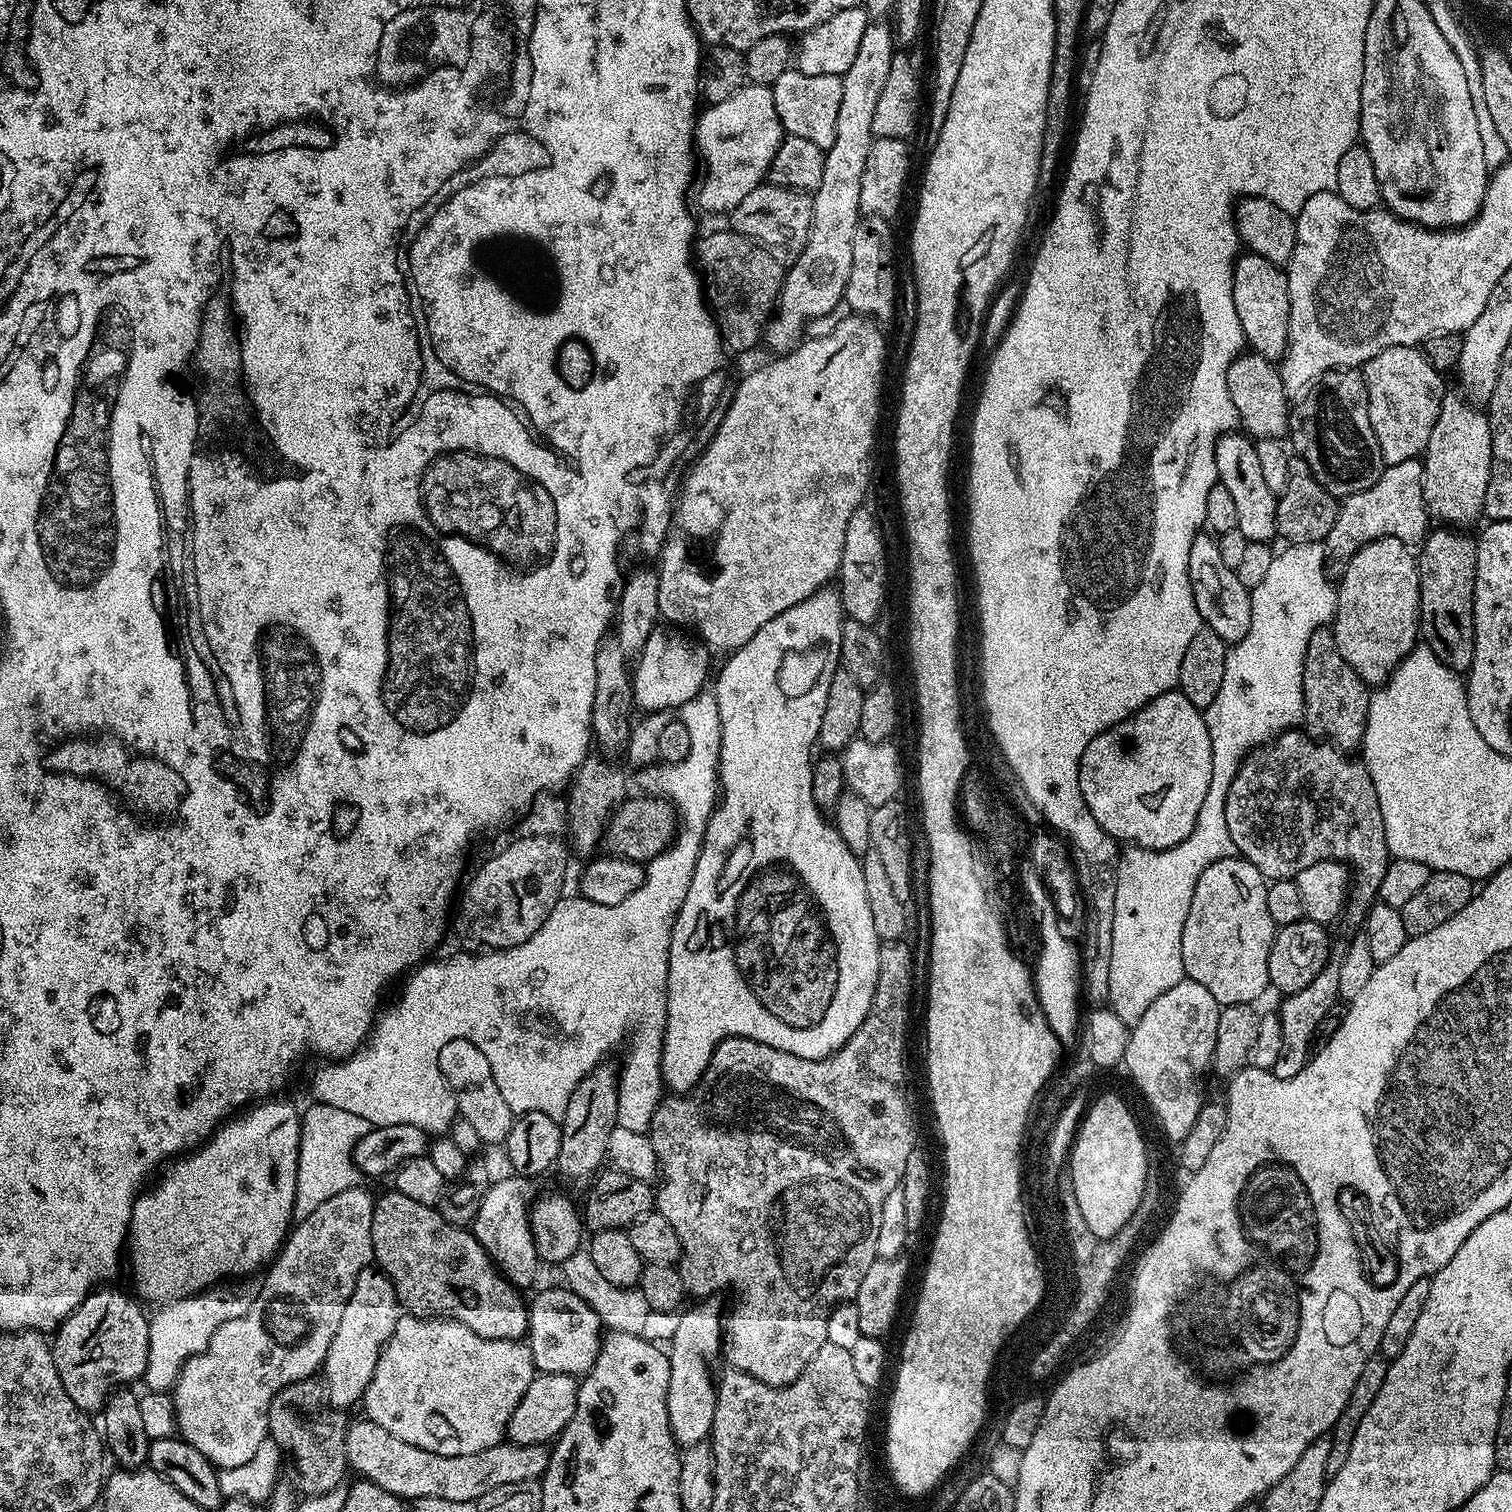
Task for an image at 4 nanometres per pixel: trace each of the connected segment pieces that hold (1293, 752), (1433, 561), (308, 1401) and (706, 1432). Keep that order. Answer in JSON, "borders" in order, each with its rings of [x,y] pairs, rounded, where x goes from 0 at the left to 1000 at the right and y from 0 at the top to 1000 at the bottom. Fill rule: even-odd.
{"borders":[[[[853,483],[844,487],[841,492],[837,492],[835,495],[826,497],[825,501],[821,505],[819,512],[816,517],[813,517],[813,522],[811,525],[811,546],[813,549],[815,560],[822,568],[827,569],[836,580],[839,583],[851,582],[856,580],[857,577],[863,575],[870,571],[875,569],[884,569],[886,571],[890,571],[893,575],[894,585],[891,592],[890,606],[897,610],[897,612],[901,612],[903,606],[905,605],[905,601],[911,597],[914,586],[914,581],[917,581],[917,575],[919,571],[918,560],[917,560],[917,549],[914,544],[914,536],[911,533],[911,525],[909,522],[909,517],[905,511],[905,507],[899,502],[895,501],[891,497],[881,494],[878,491],[868,489],[867,487],[860,483]]],[[[958,348],[945,351],[940,358],[942,363],[938,365],[939,376],[938,420],[957,442],[964,446],[970,445],[975,435],[975,388],[976,387],[976,357],[968,354],[968,351]]],[[[206,911],[194,914],[184,922],[181,922],[181,927],[179,927],[179,935],[177,936],[177,948],[179,952],[185,957],[186,961],[193,962],[196,968],[196,974],[198,976],[198,986],[204,989],[217,988],[218,985],[226,983],[228,981],[228,974],[231,973],[229,965],[229,948],[231,941],[231,937],[226,932],[220,931],[217,928],[214,916],[211,912]]],[[[463,861],[461,865],[456,868],[449,868],[450,874],[444,881],[444,890],[441,890],[442,900],[443,901],[443,917],[440,922],[440,935],[443,938],[443,946],[448,956],[457,956],[458,955],[466,954],[471,948],[471,941],[472,940],[472,933],[474,932],[474,915],[472,915],[472,907],[468,905],[468,899],[473,897],[476,897],[478,894],[478,868],[474,861]]]]}

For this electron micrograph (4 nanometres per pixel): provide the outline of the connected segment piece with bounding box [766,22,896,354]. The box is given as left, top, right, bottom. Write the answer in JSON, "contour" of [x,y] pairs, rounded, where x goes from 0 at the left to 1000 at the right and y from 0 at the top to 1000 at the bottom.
{"contour":[[[586,15],[575,15],[569,26],[569,31],[562,45],[557,50],[557,71],[554,73],[554,89],[552,97],[545,101],[544,120],[537,130],[537,151],[533,165],[519,179],[519,188],[512,208],[507,215],[507,226],[518,234],[524,232],[532,224],[532,216],[534,209],[545,209],[552,205],[558,198],[558,192],[562,184],[565,171],[565,155],[570,145],[568,128],[570,125],[570,114],[577,94],[578,72],[583,56],[589,50],[589,44],[593,36],[593,22]]]}

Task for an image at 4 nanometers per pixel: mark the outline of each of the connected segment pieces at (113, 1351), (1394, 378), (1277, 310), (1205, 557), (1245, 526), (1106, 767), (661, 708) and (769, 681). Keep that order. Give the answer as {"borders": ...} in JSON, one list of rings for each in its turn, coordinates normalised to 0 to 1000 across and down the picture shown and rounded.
{"borders":[[[[69,854],[59,854],[33,886],[36,906],[44,917],[44,922],[46,922],[49,930],[59,935],[65,935],[77,919],[89,916],[99,898],[99,871],[93,866],[93,860],[82,854]]],[[[919,229],[901,241],[905,261],[906,282],[911,290],[916,308],[941,302],[946,284],[951,279],[951,271],[956,259],[956,249],[942,236],[937,229]]],[[[821,169],[815,176],[815,196],[825,229],[830,235],[842,239],[846,239],[852,230],[853,213],[853,194],[850,178],[837,173],[837,171],[834,169]]],[[[792,353],[788,359],[790,366],[787,380],[788,392],[792,401],[794,411],[812,427],[818,426],[827,417],[827,403],[828,403],[828,392],[821,385],[819,385],[817,376],[808,372],[808,366],[804,365],[804,357],[799,353]]],[[[815,284],[810,286],[804,290],[803,298],[804,304],[804,313],[806,319],[811,321],[811,325],[814,327],[817,333],[819,339],[819,351],[826,358],[835,358],[835,360],[845,356],[844,351],[844,333],[845,326],[837,321],[835,313],[835,306],[832,306],[832,298],[830,293],[822,285]]],[[[776,456],[763,462],[760,466],[753,468],[747,475],[745,475],[742,478],[736,480],[736,481],[731,482],[729,485],[726,485],[726,488],[724,488],[721,491],[721,493],[718,493],[718,496],[716,499],[714,509],[713,509],[713,520],[716,522],[716,528],[718,530],[721,538],[724,540],[724,544],[726,544],[726,546],[729,546],[729,549],[731,552],[734,552],[736,556],[746,556],[743,557],[752,561],[764,561],[767,562],[779,560],[779,557],[782,557],[788,551],[790,546],[792,544],[792,536],[795,536],[795,530],[798,530],[798,522],[800,522],[801,514],[800,483],[796,477],[796,470],[791,468],[790,465],[784,462],[784,459],[780,456]]],[[[435,414],[430,419],[430,422],[427,423],[427,427],[423,432],[420,438],[418,448],[418,464],[419,466],[424,472],[440,471],[443,468],[449,470],[452,465],[456,464],[462,459],[466,457],[466,452],[469,452],[468,441],[471,439],[472,432],[470,431],[468,426],[464,425],[460,420],[456,419],[454,417],[450,417],[447,414]]],[[[546,388],[542,391],[539,392],[536,396],[528,398],[528,401],[522,401],[522,403],[517,403],[517,406],[515,406],[515,409],[509,409],[509,411],[507,411],[507,414],[504,414],[504,417],[501,417],[501,419],[499,419],[499,422],[496,422],[496,425],[493,425],[490,429],[486,429],[482,433],[484,435],[477,440],[476,446],[474,448],[473,446],[472,448],[472,452],[474,450],[472,460],[474,463],[475,474],[477,476],[477,495],[475,497],[475,524],[476,527],[475,531],[471,535],[471,540],[468,542],[468,546],[466,550],[466,558],[463,561],[462,570],[459,573],[456,589],[454,589],[454,594],[451,597],[447,609],[444,610],[444,620],[442,626],[442,670],[440,671],[439,691],[437,692],[437,711],[440,718],[447,724],[456,722],[462,716],[470,702],[470,700],[472,697],[472,694],[478,688],[483,685],[496,687],[499,689],[504,689],[507,692],[512,692],[515,694],[520,694],[520,697],[525,697],[528,700],[533,700],[534,701],[543,701],[547,698],[551,698],[563,686],[565,681],[567,681],[567,679],[570,679],[570,676],[574,673],[575,663],[578,660],[578,655],[581,649],[581,631],[582,630],[583,622],[581,620],[581,615],[578,615],[578,606],[575,605],[575,597],[573,595],[571,573],[569,567],[567,564],[563,563],[562,560],[560,560],[560,557],[557,557],[552,544],[539,532],[538,524],[536,522],[538,505],[537,494],[539,493],[540,489],[542,487],[543,489],[544,482],[546,481],[545,473],[546,472],[546,462],[549,459],[549,448],[552,448],[552,446],[557,439],[556,431],[557,430],[558,411],[560,408],[558,407],[558,401],[556,397],[555,391],[550,390],[550,392],[549,390],[550,388]]]]}

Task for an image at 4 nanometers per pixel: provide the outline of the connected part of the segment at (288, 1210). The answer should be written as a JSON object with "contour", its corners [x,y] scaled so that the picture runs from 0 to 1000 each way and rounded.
{"contour":[[[185,726],[175,727],[174,729],[165,732],[161,737],[157,737],[155,739],[146,743],[129,761],[114,767],[105,776],[105,778],[106,777],[106,781],[104,782],[103,786],[101,788],[95,787],[91,790],[90,794],[87,796],[87,808],[85,810],[83,825],[85,829],[87,827],[87,849],[90,851],[91,855],[89,854],[89,856],[93,860],[97,861],[99,860],[99,862],[103,862],[101,864],[108,864],[113,862],[114,860],[122,860],[124,857],[128,857],[130,854],[134,854],[136,852],[145,850],[147,847],[146,847],[147,844],[161,845],[163,841],[167,841],[169,839],[173,838],[172,839],[174,839],[185,829],[192,814],[192,810],[194,807],[193,801],[194,800],[196,782],[197,782],[199,736],[197,735],[197,733],[196,734],[194,731],[190,730],[188,728],[183,727]]]}

